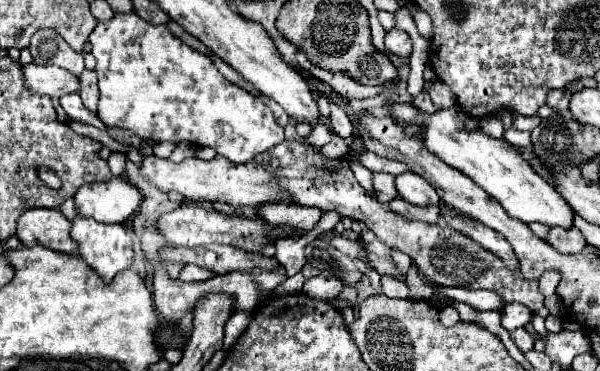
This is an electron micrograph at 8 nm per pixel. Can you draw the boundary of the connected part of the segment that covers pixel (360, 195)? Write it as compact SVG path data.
M284 140L276 146L272 146L268 152L262 152L260 156L256 156L256 160L250 160L248 164L232 164L230 160L224 160L224 156L216 156L210 162L200 160L200 158L186 158L180 164L174 164L172 160L162 160L156 156L146 156L144 164L142 164L142 174L154 182L160 190L164 192L180 192L182 196L186 196L192 202L224 202L230 206L264 206L264 204L272 204L276 200L292 200L294 204L300 206L312 206L318 208L322 212L334 210L340 216L364 222L386 246L390 248L398 248L404 254L408 254L416 264L422 276L426 276L430 282L436 282L440 286L456 286L456 288L466 288L466 290L492 290L496 292L504 304L512 304L512 302L520 302L524 306L536 308L540 306L540 302L544 300L542 292L538 290L538 282L536 280L526 280L522 276L522 272L518 270L510 270L496 254L488 252L486 248L482 248L480 244L476 244L474 240L468 240L466 236L460 236L460 232L452 232L452 228L448 228L448 224L444 224L442 220L438 220L438 224L428 224L428 222L420 222L420 220L408 220L404 216L398 216L396 212L392 212L386 204L376 202L354 178L348 160L344 158L326 158L322 156L318 150L308 148L306 144L298 142L298 140Z

